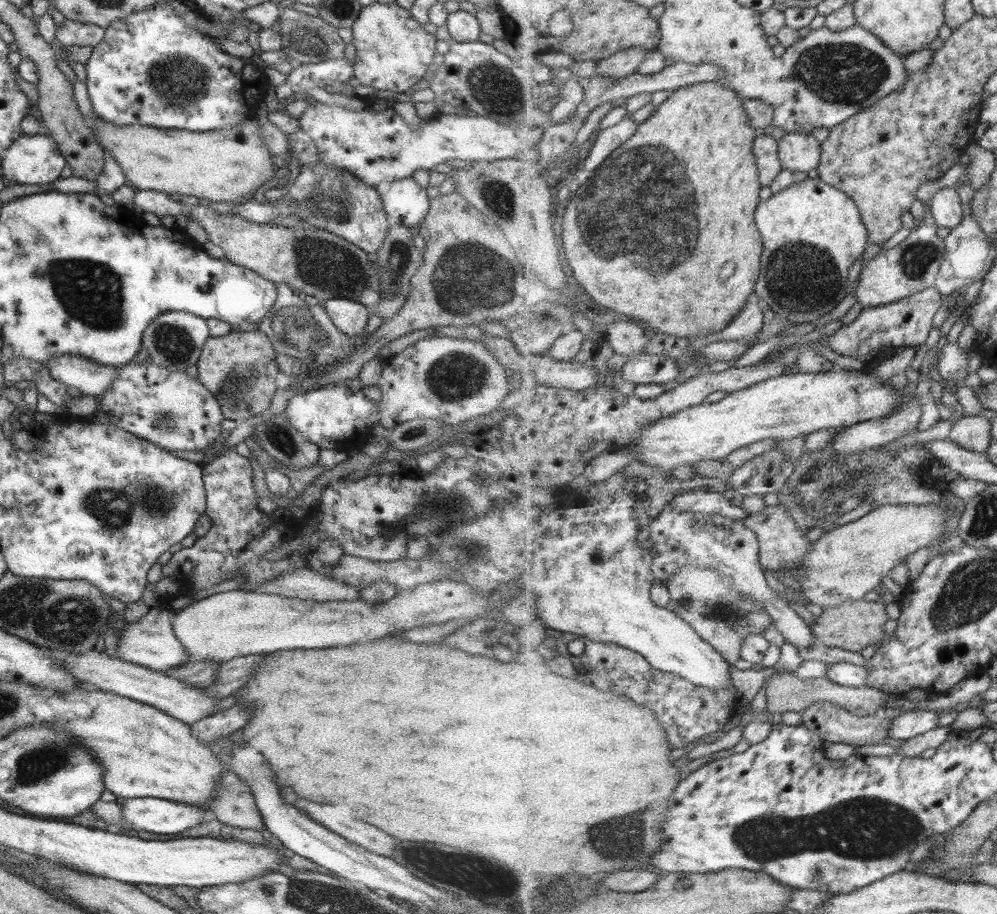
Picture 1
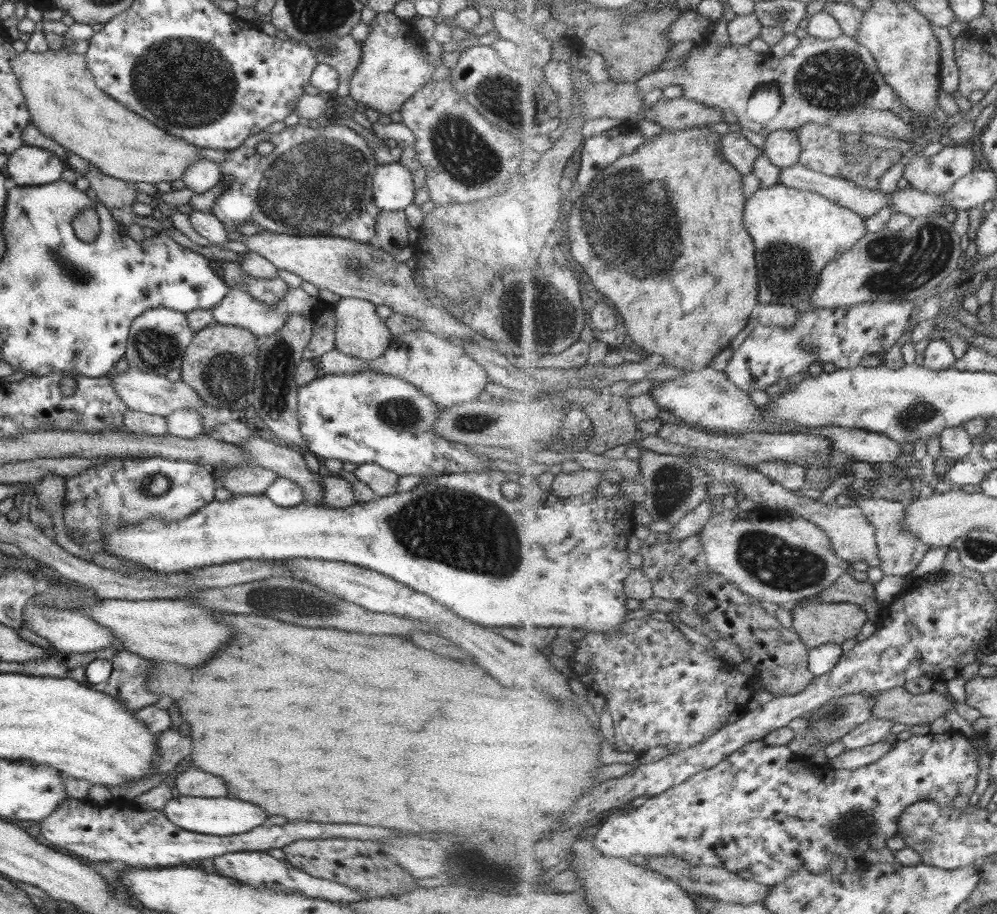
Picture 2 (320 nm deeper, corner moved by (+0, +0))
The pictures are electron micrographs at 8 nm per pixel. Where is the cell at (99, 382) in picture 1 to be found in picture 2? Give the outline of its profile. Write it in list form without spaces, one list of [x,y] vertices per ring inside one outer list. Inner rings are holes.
[[[128,368],[121,374],[112,374],[108,376],[113,388],[113,392],[119,396],[119,400],[125,404],[125,408],[134,412],[141,412],[147,415],[154,415],[159,417],[169,417],[171,413],[181,410],[181,408],[189,408],[189,411],[193,411],[199,415],[201,419],[201,425],[203,425],[202,434],[217,426],[217,412],[219,411],[215,407],[207,406],[197,397],[197,394],[187,384],[184,384],[177,379],[176,381],[169,381],[164,376],[157,376],[156,374],[149,374],[147,372],[141,372],[136,368]]]

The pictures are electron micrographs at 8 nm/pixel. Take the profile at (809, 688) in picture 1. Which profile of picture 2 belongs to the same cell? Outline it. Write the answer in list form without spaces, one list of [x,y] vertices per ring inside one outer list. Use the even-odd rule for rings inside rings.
[[[895,687],[888,691],[881,691],[875,694],[876,703],[872,708],[876,718],[892,720],[901,724],[927,724],[935,722],[937,718],[943,718],[951,708],[954,708],[956,703],[951,697],[930,690],[920,695],[907,692],[904,687]]]

